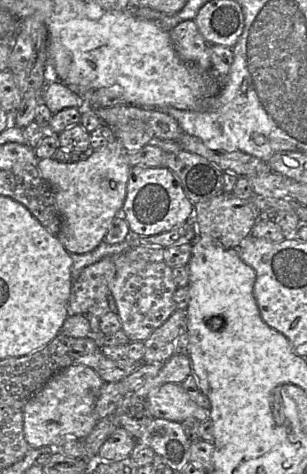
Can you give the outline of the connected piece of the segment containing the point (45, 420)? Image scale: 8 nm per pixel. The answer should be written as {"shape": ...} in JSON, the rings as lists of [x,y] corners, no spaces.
{"shape":[[[82,364],[71,365],[55,373],[22,409],[24,436],[31,449],[42,446],[60,448],[69,440],[84,440],[98,422],[94,408],[104,385],[95,370]]]}

